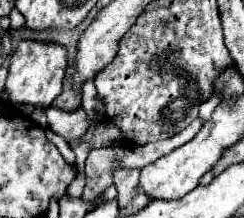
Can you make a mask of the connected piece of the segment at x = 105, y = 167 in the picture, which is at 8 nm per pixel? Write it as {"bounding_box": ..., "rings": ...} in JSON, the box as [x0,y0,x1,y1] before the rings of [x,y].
{"bounding_box":[83,118,203,200],"rings":[[[195,118],[189,128],[181,130],[181,134],[175,134],[173,138],[165,138],[165,140],[161,140],[161,142],[153,142],[153,144],[145,144],[145,146],[127,146],[127,148],[125,148],[125,146],[103,146],[103,148],[91,150],[91,152],[89,152],[89,158],[87,158],[87,162],[85,162],[85,178],[87,178],[87,184],[85,184],[85,190],[83,190],[83,198],[85,198],[85,200],[93,200],[93,198],[97,198],[105,188],[109,188],[109,186],[113,184],[113,172],[115,172],[117,168],[143,168],[143,166],[159,160],[161,156],[169,154],[171,150],[179,148],[181,144],[189,142],[189,140],[199,132],[201,126],[203,126],[201,118]]]}

